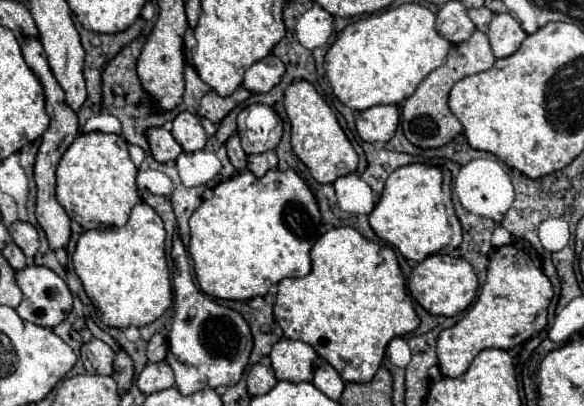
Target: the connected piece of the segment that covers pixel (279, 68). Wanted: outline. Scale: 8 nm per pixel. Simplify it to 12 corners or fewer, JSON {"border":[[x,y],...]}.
{"border":[[275,55],[245,71],[243,87],[267,93],[281,81],[285,65]]}

